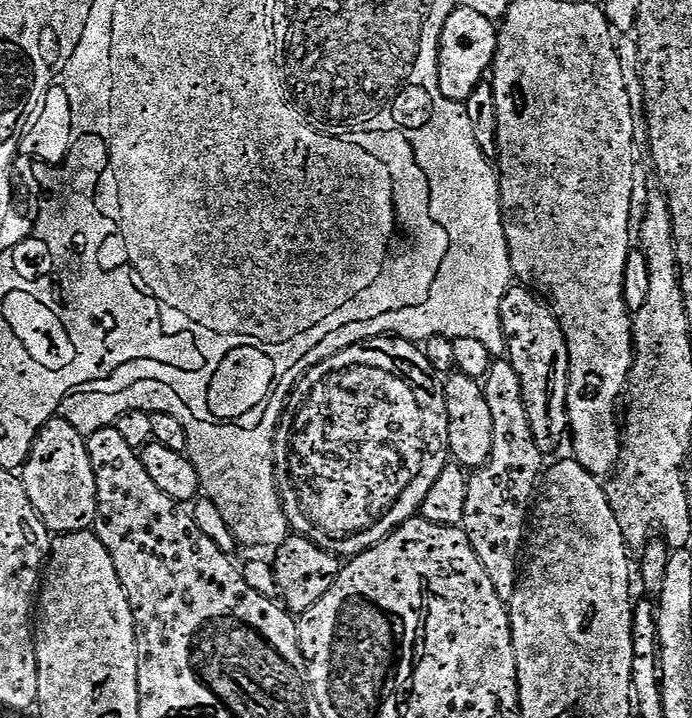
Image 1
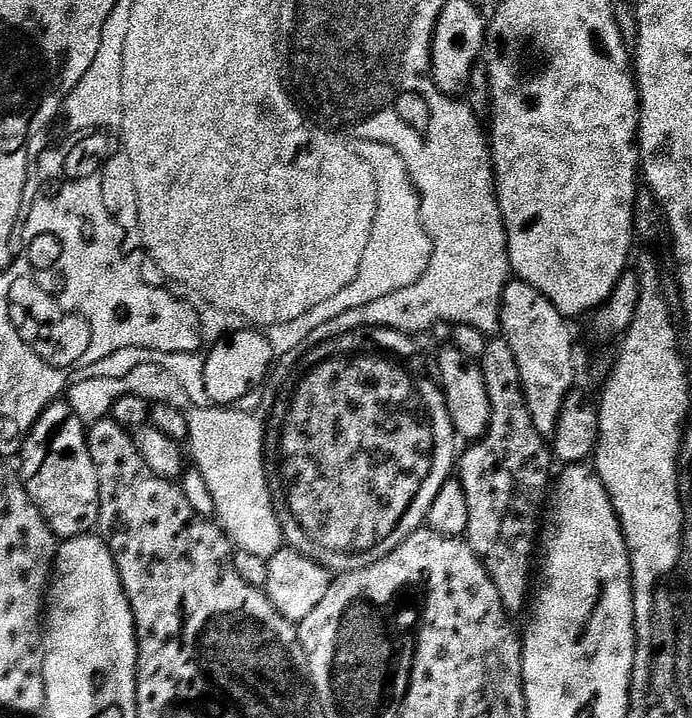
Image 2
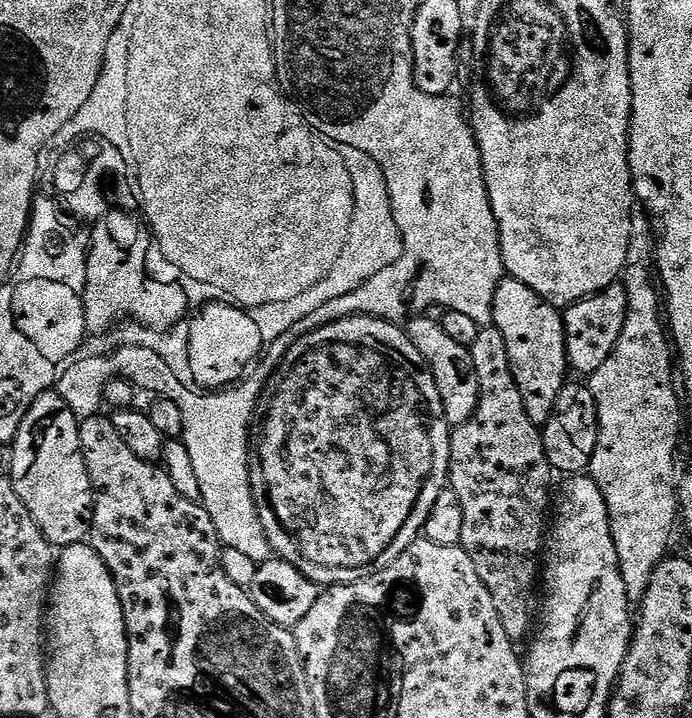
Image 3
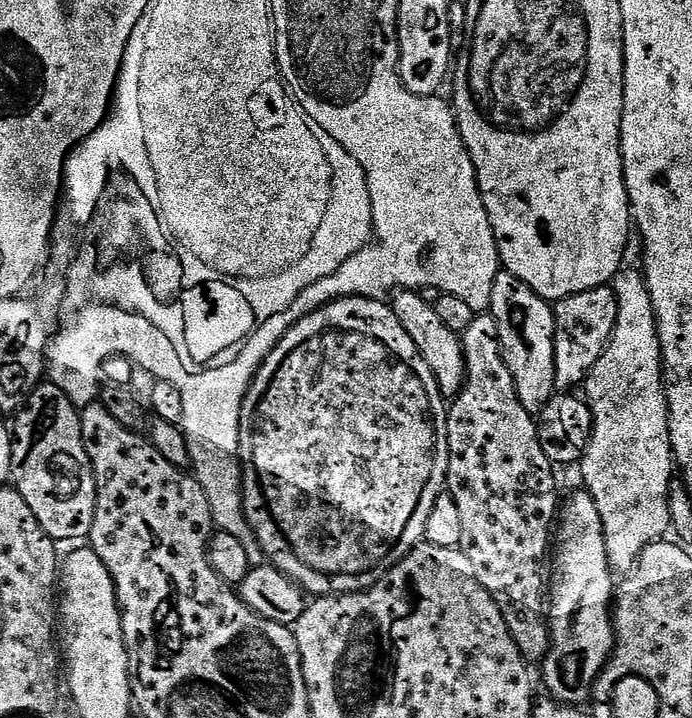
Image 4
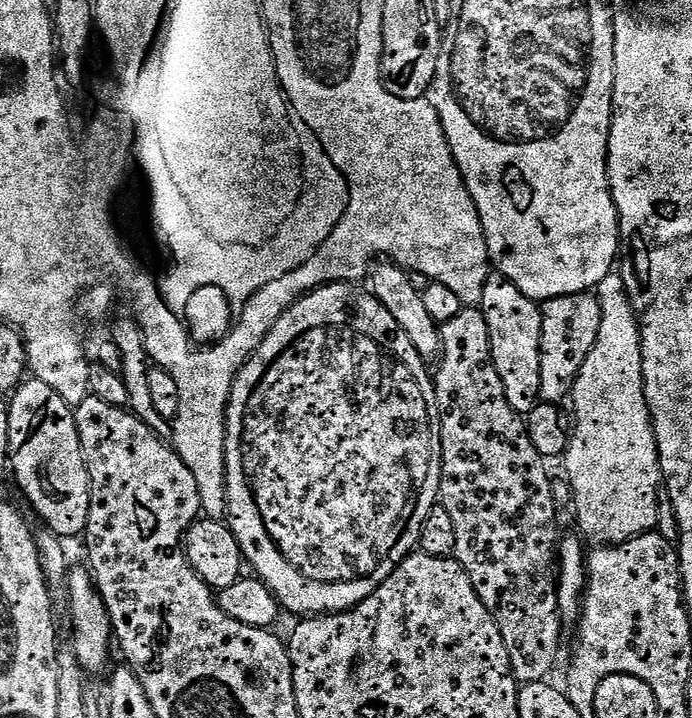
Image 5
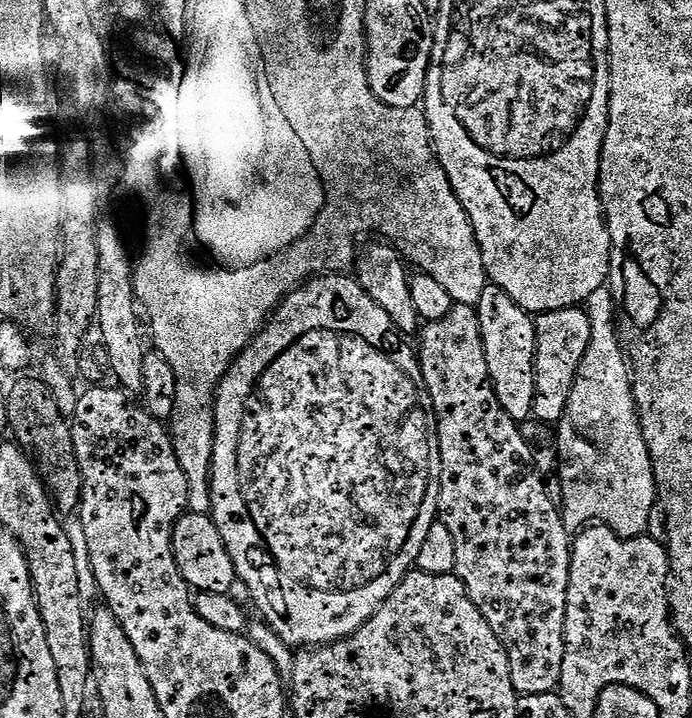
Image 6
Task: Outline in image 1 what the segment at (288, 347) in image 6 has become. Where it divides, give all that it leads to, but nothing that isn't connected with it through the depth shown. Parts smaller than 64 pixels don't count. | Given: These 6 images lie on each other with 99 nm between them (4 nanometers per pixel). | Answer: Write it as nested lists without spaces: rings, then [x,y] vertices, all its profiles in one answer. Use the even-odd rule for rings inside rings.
[[[379,336],[367,340],[365,344],[355,344],[349,348],[336,350],[333,356],[325,358],[321,364],[316,364],[304,376],[304,381],[297,386],[296,392],[300,401],[292,408],[292,417],[283,421],[282,431],[278,436],[278,459],[276,465],[276,483],[280,490],[280,499],[284,501],[284,512],[288,516],[289,525],[298,530],[317,547],[332,553],[336,558],[351,558],[362,554],[367,548],[372,548],[391,536],[397,528],[401,528],[407,520],[413,519],[424,504],[426,494],[430,494],[430,486],[438,482],[438,474],[450,463],[448,451],[448,411],[446,398],[441,381],[435,380],[424,367],[428,360],[419,352],[417,345],[411,340],[401,340],[390,336]]]

